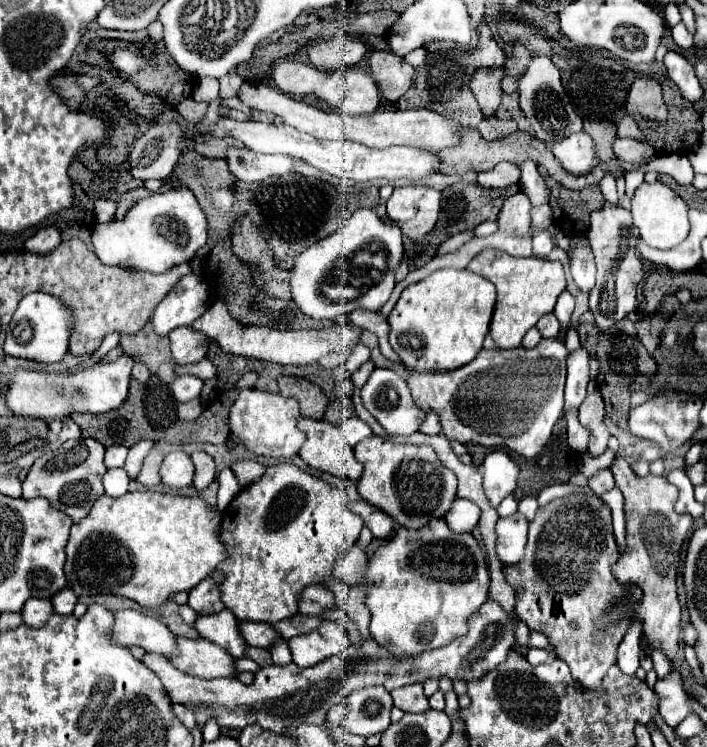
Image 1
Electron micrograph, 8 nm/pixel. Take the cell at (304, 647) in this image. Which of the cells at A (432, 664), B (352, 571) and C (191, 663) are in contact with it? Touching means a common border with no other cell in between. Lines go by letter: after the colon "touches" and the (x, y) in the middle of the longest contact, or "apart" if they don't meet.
A: touches (322, 660)
B: apart
C: apart

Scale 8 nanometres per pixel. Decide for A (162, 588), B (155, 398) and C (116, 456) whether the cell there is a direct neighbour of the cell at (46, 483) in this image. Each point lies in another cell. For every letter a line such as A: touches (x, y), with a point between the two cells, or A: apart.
A: touches (90, 509)
B: touches (96, 439)
C: touches (104, 459)

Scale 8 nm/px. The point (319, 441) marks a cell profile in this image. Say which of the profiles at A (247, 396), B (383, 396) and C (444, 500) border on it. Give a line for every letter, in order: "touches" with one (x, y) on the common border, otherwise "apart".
A: touches (302, 433)
B: apart
C: touches (359, 462)

